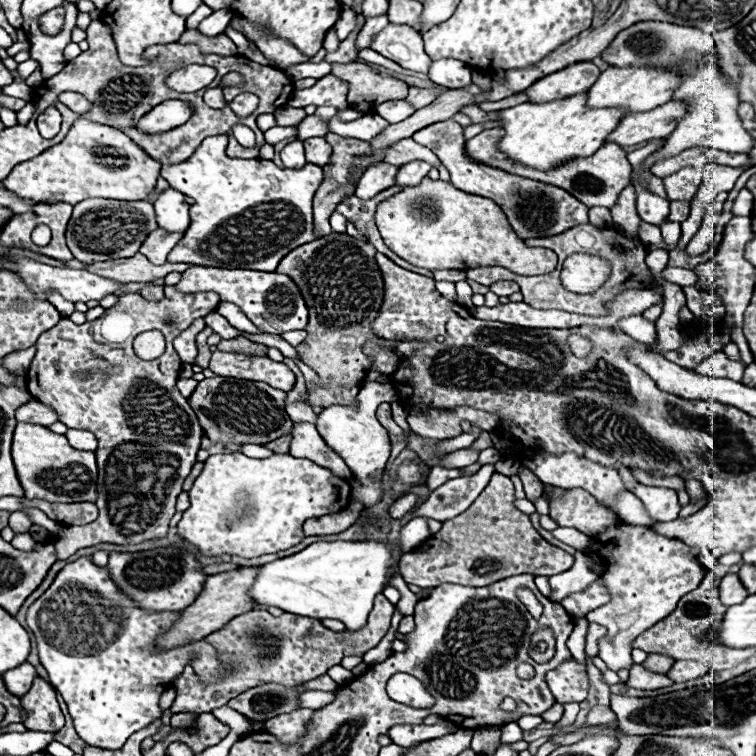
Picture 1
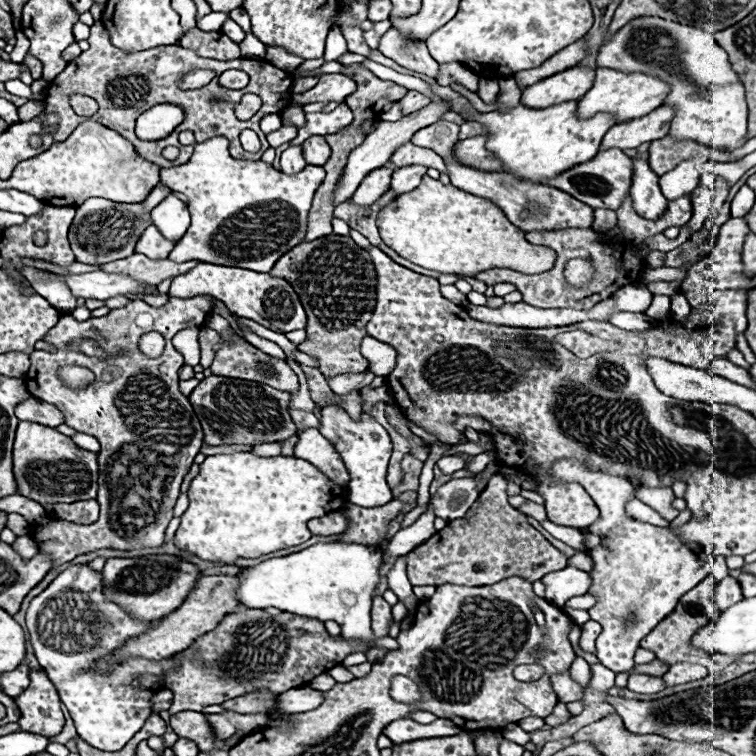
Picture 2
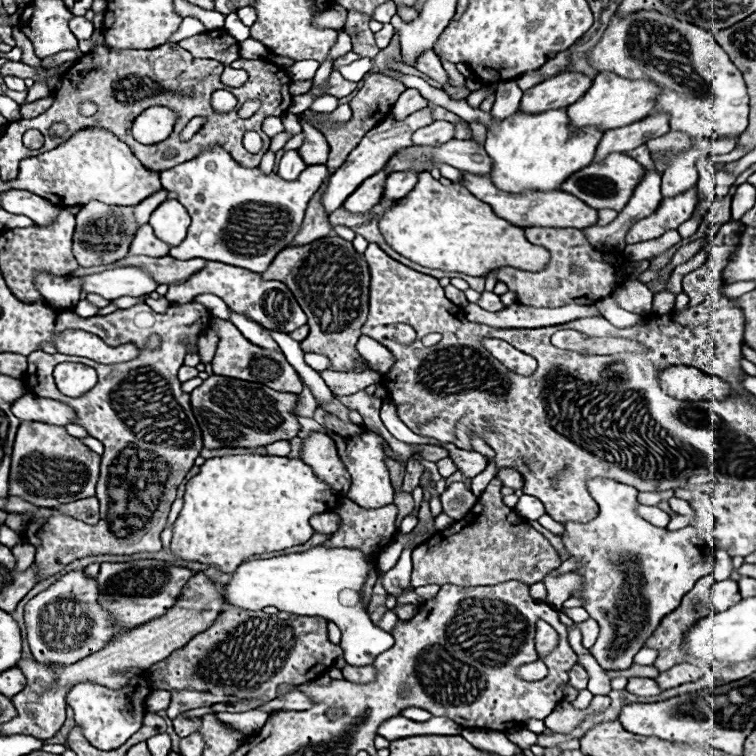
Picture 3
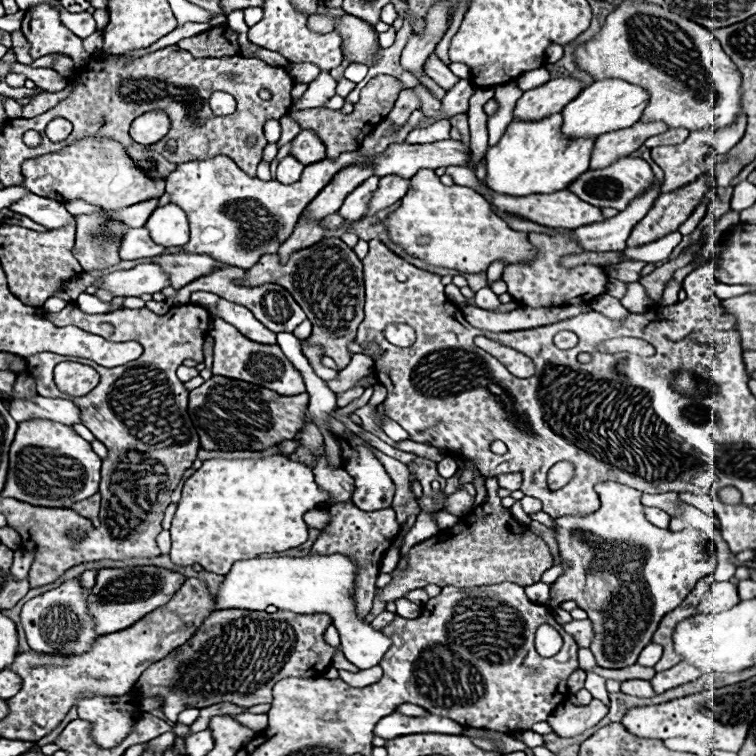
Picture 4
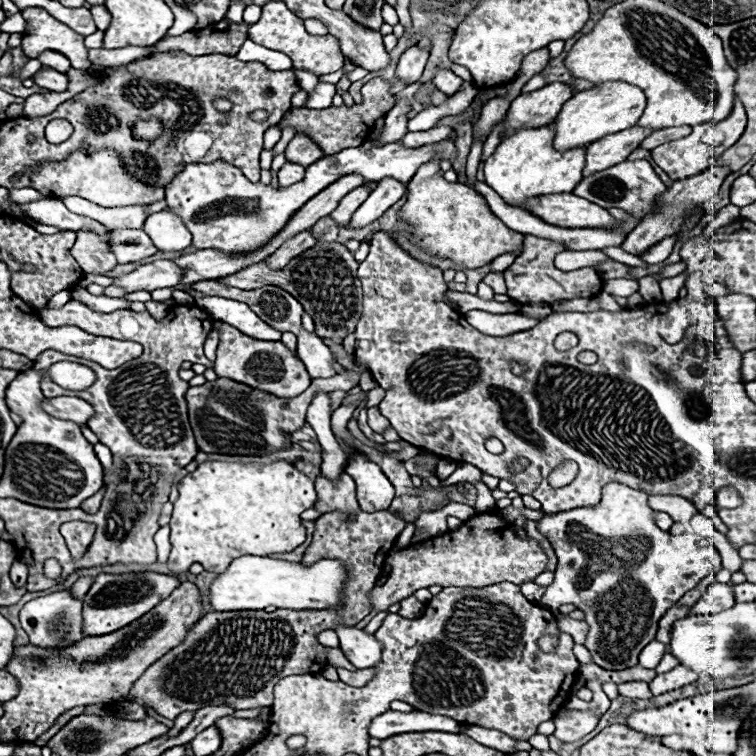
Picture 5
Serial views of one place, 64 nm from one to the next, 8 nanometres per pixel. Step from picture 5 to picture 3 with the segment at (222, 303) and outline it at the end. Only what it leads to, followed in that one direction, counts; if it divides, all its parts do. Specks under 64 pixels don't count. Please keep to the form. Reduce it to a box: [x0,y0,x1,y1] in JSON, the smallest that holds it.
[230,310,280,350]

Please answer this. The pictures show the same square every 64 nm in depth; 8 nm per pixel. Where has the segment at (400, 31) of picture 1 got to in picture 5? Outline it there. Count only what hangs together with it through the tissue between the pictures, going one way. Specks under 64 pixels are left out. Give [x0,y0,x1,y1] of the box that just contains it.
[432,70,464,96]

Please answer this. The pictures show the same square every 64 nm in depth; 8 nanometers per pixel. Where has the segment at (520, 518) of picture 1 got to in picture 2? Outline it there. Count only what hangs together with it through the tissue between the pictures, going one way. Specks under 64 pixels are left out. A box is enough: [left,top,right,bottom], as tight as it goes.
[408,474,568,586]

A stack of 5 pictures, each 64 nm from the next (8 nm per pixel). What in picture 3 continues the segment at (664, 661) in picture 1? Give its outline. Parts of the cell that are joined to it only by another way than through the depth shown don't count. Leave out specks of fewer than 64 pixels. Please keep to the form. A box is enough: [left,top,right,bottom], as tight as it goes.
[606,664,660,678]

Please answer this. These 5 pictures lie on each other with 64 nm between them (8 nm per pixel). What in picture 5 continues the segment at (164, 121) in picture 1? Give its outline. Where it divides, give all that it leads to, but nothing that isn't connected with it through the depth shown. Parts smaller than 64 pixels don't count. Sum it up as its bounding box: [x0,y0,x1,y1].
[134,118,162,140]

